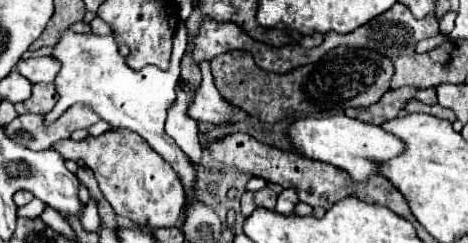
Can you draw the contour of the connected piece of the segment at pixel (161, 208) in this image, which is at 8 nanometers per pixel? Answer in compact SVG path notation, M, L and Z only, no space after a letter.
M110 129L98 137L84 141L58 141L56 149L64 159L84 161L94 171L104 199L112 205L116 215L128 217L142 227L174 227L184 205L184 187L178 173L166 163L140 135L128 129Z

